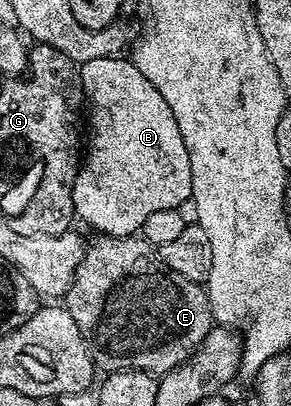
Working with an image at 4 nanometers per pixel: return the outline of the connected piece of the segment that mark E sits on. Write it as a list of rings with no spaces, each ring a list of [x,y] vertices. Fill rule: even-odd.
[[[103,235],[95,238],[97,241],[87,246],[84,251],[84,258],[76,272],[76,278],[72,280],[72,286],[68,288],[66,294],[66,307],[70,311],[70,315],[74,319],[74,323],[78,323],[80,334],[84,336],[84,342],[88,344],[92,350],[92,359],[97,366],[100,365],[104,371],[115,371],[118,369],[141,369],[143,373],[151,373],[153,375],[163,375],[169,373],[172,369],[176,369],[179,365],[184,364],[189,357],[195,352],[197,346],[200,345],[202,339],[214,327],[214,314],[210,303],[208,302],[208,291],[203,284],[186,279],[182,275],[172,273],[171,277],[167,272],[160,273],[162,270],[161,262],[158,260],[157,254],[154,252],[153,246],[144,240],[143,236],[133,235],[131,237],[106,237]]]

